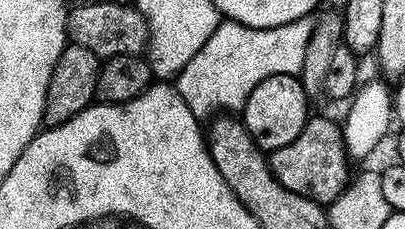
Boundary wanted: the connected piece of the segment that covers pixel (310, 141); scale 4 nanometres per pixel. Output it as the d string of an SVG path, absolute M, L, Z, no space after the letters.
M309 115L302 134L298 134L294 142L286 142L286 146L267 153L267 158L274 178L278 178L286 190L294 190L294 194L302 194L302 198L310 198L321 206L337 200L350 183L350 157L344 145L343 127L324 116Z

